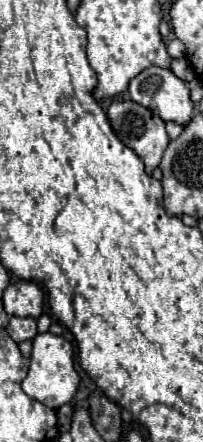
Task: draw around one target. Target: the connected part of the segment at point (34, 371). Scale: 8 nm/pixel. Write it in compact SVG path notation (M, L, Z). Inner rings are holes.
M50 332L38 334L34 338L34 350L32 350L32 356L30 356L28 376L22 380L22 390L30 398L34 398L34 400L42 402L44 406L56 410L56 408L60 408L62 404L66 404L74 398L78 384L80 384L80 376L74 368L74 348L72 348L72 344L66 338L50 334Z

